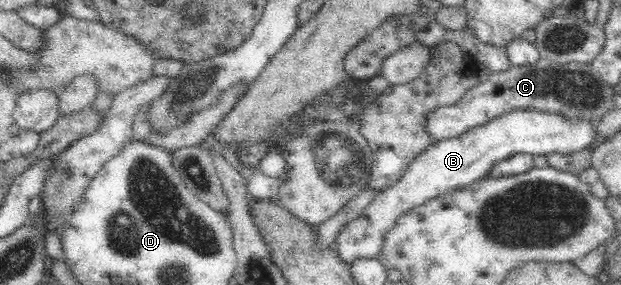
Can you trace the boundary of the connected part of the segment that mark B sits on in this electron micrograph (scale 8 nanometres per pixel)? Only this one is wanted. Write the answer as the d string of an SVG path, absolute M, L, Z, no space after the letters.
M517 109L471 128L455 138L434 142L405 168L394 185L377 192L359 216L339 230L334 243L335 251L347 264L356 258L374 257L381 250L385 232L395 224L397 216L408 211L408 208L485 177L492 164L513 154L541 156L553 152L571 154L585 148L591 149L596 144L596 126L597 122L572 120L557 112Z

